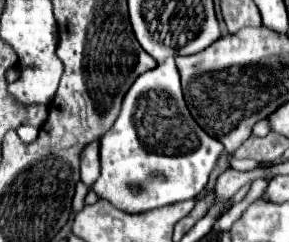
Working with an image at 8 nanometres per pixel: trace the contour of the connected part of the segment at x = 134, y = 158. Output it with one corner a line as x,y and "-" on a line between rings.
165,59
155,69
137,77
123,99
123,107
115,125
101,137
101,175
91,185
91,191
127,213
143,213
171,203
195,199
207,187
209,175
223,151
225,149
221,147
221,143
209,137
191,117
181,93
175,59

